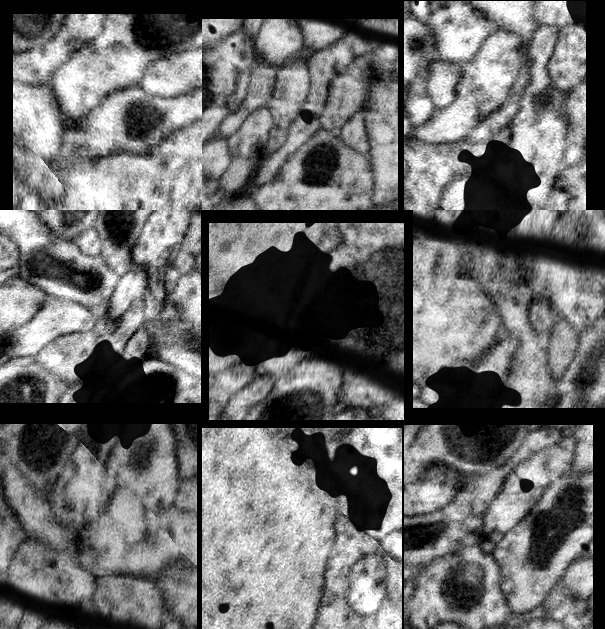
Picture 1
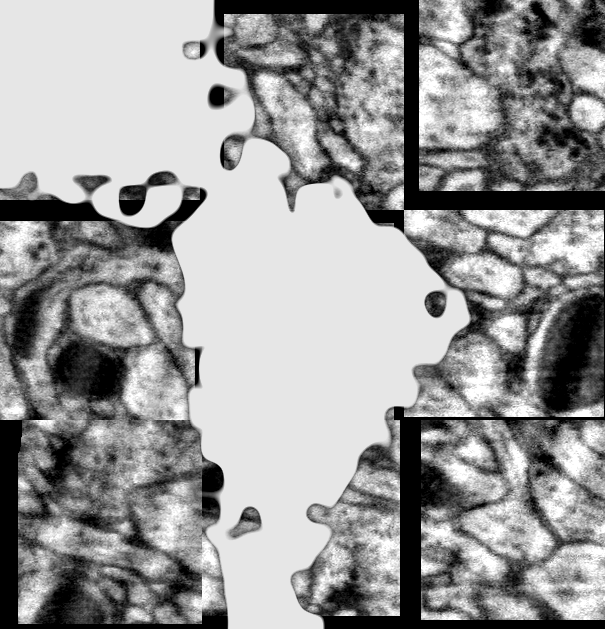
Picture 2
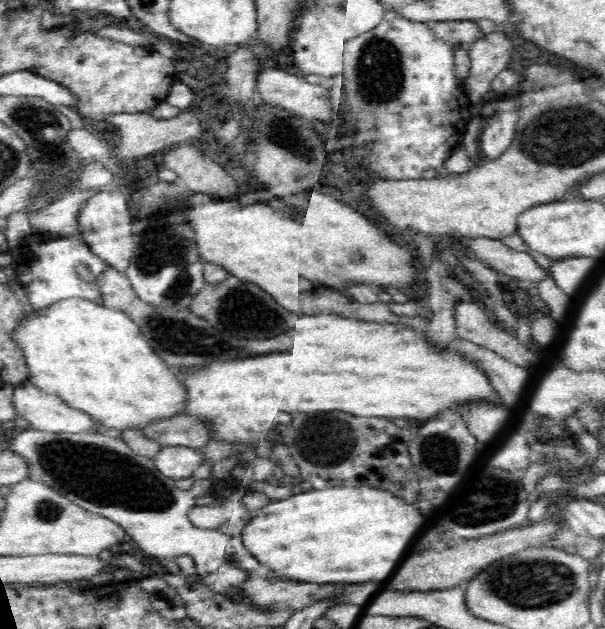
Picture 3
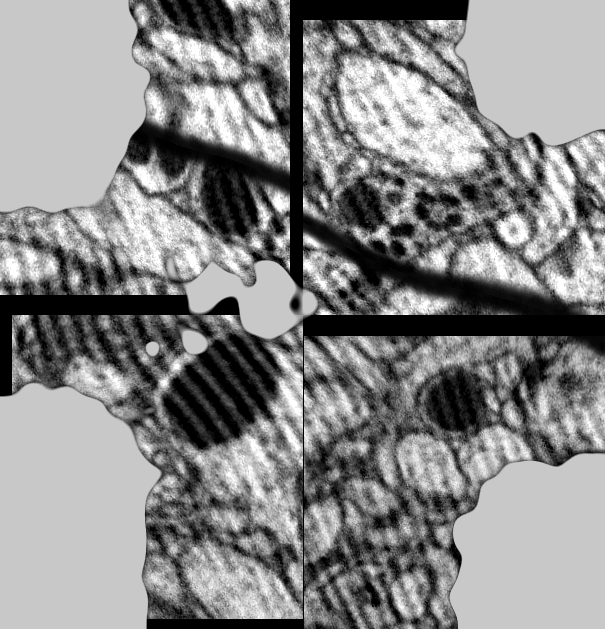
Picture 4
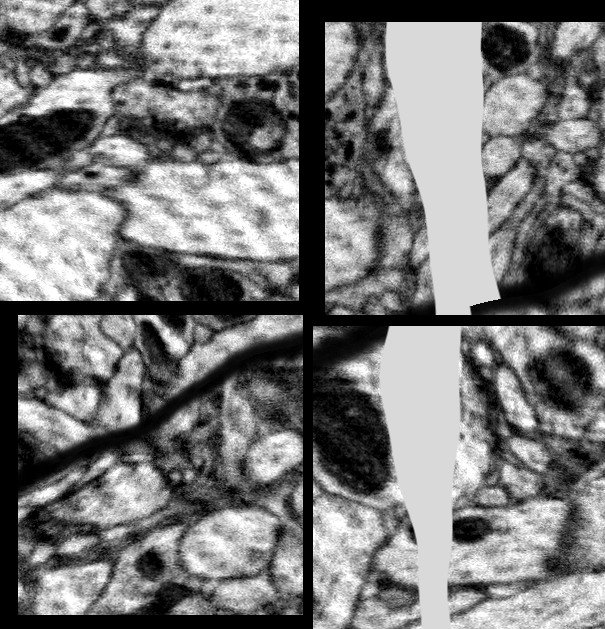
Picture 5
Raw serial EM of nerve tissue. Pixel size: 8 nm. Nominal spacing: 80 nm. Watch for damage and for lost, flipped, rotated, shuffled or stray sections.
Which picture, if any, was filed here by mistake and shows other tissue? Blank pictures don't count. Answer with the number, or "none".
1

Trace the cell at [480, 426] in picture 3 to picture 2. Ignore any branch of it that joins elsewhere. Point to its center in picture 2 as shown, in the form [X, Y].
[257, 28]

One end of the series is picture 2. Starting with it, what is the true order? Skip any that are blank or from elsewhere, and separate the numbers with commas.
2, 4, 5, 3

